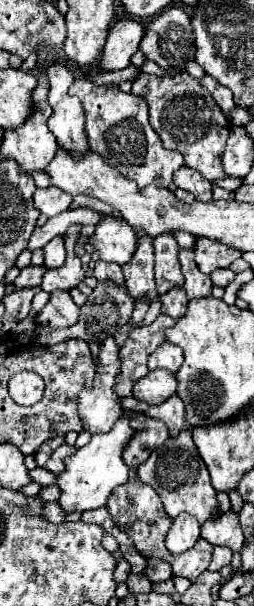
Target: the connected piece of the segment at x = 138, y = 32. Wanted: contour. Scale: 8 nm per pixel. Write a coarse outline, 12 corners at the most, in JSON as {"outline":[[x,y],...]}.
{"outline":[[138,20],[112,24],[98,68],[128,68],[144,36]]}

